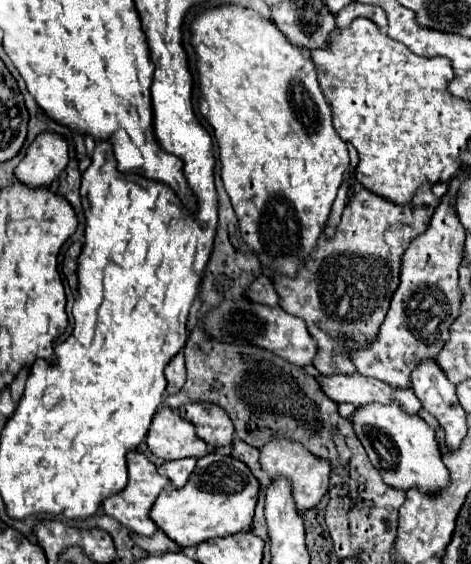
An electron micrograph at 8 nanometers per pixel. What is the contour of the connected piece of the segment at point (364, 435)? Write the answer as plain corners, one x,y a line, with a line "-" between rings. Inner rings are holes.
364,404
358,406
350,418
354,434
364,446
370,462
380,470
384,482
392,488
408,490
412,486
422,488
422,492
438,492
446,488
448,468
442,462
440,448
434,438
434,430
418,416
408,414
400,404

